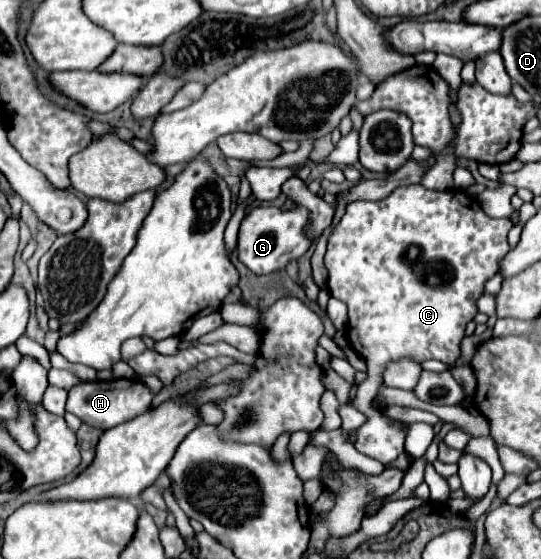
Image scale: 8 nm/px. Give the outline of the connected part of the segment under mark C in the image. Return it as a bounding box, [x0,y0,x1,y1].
[325,186,511,464]

